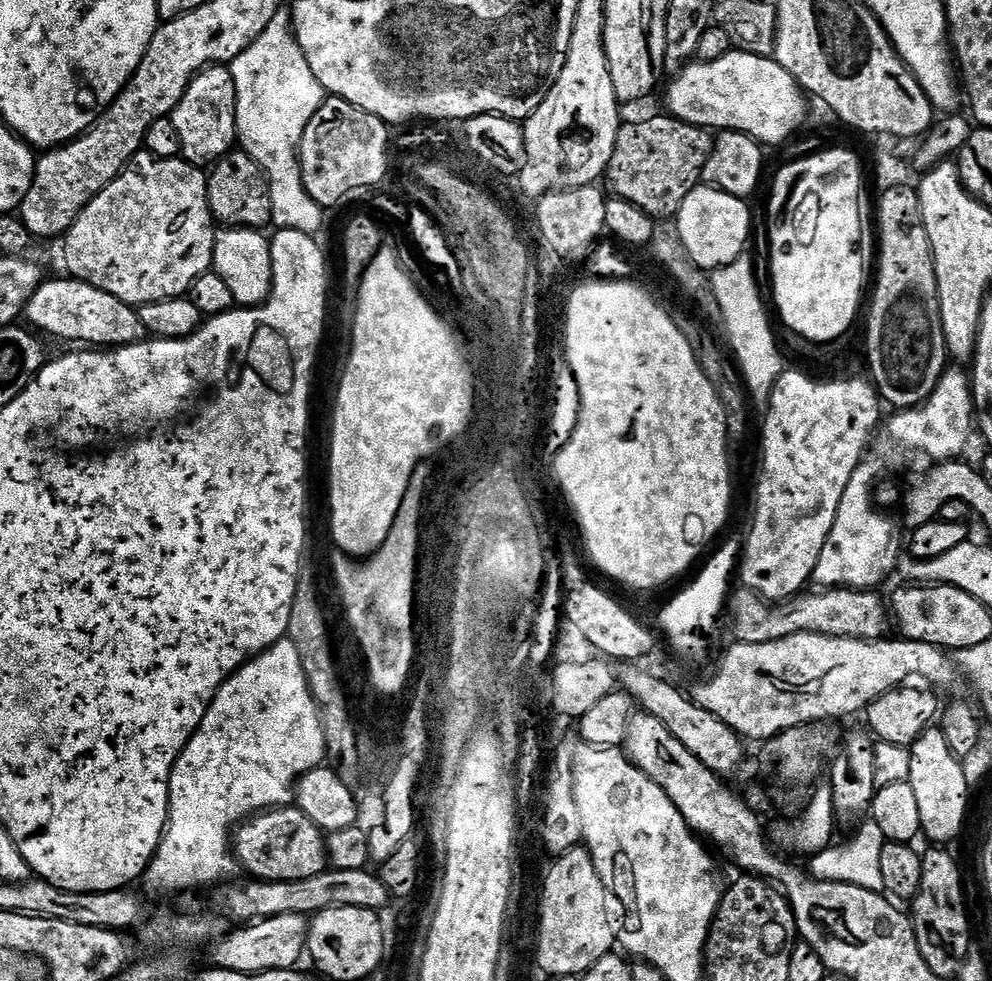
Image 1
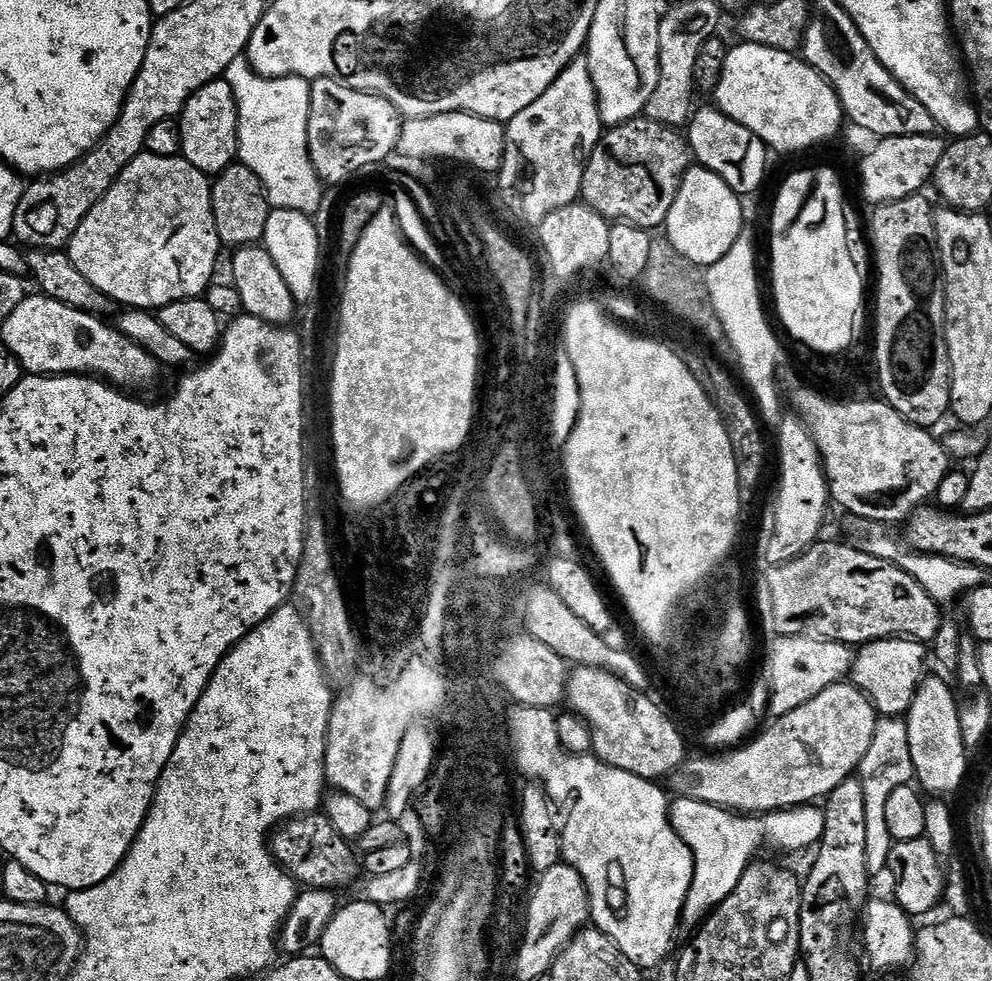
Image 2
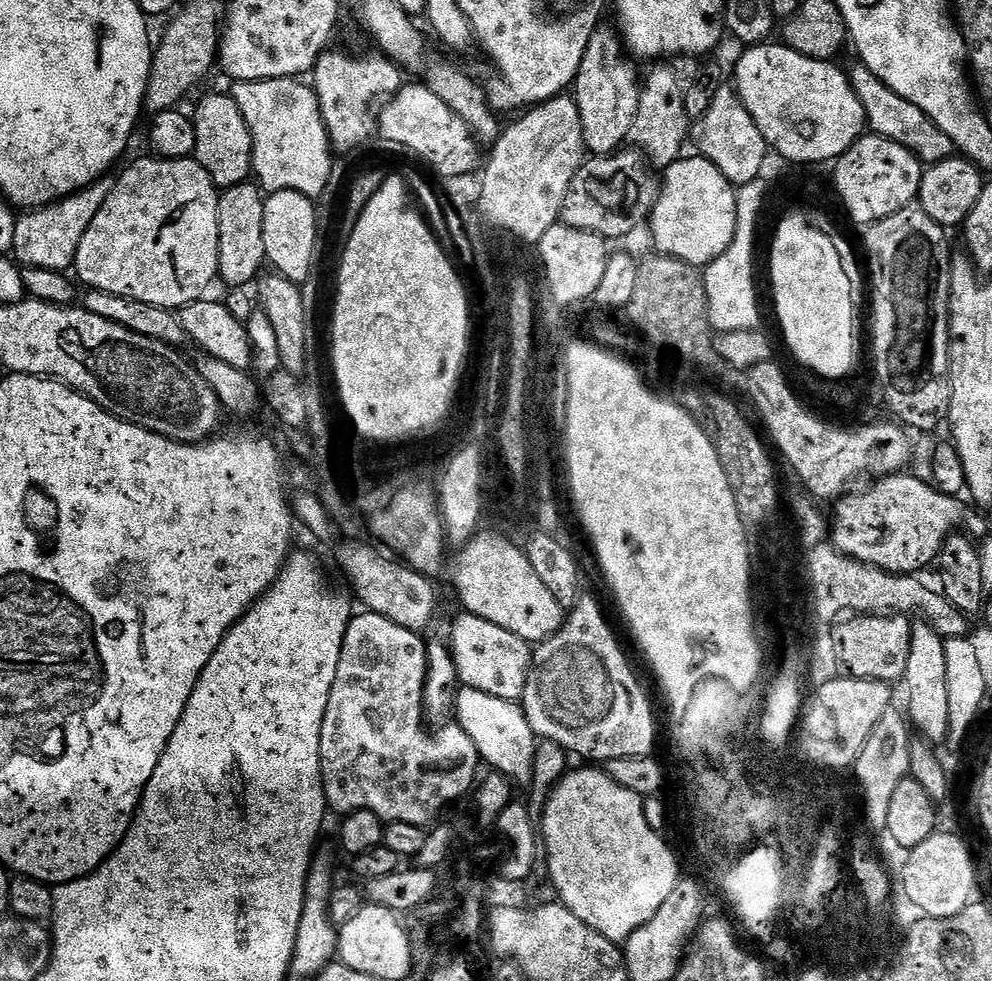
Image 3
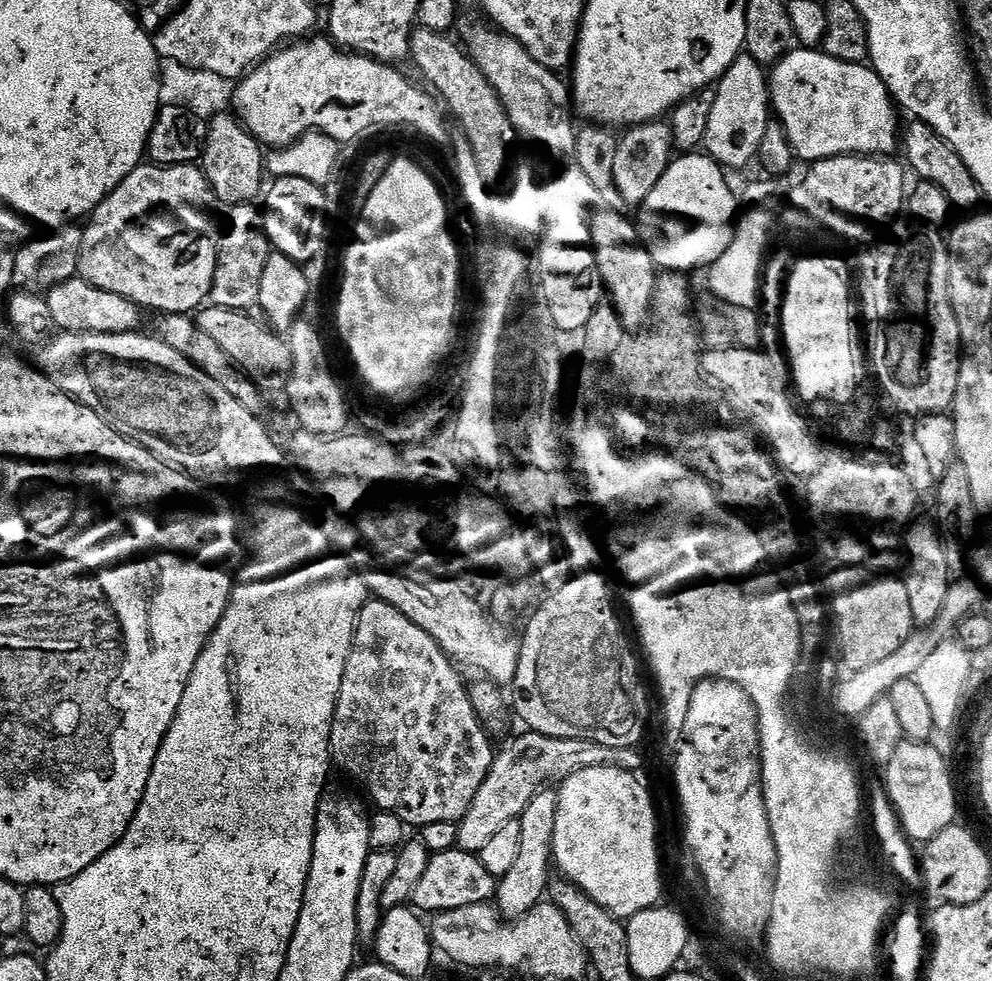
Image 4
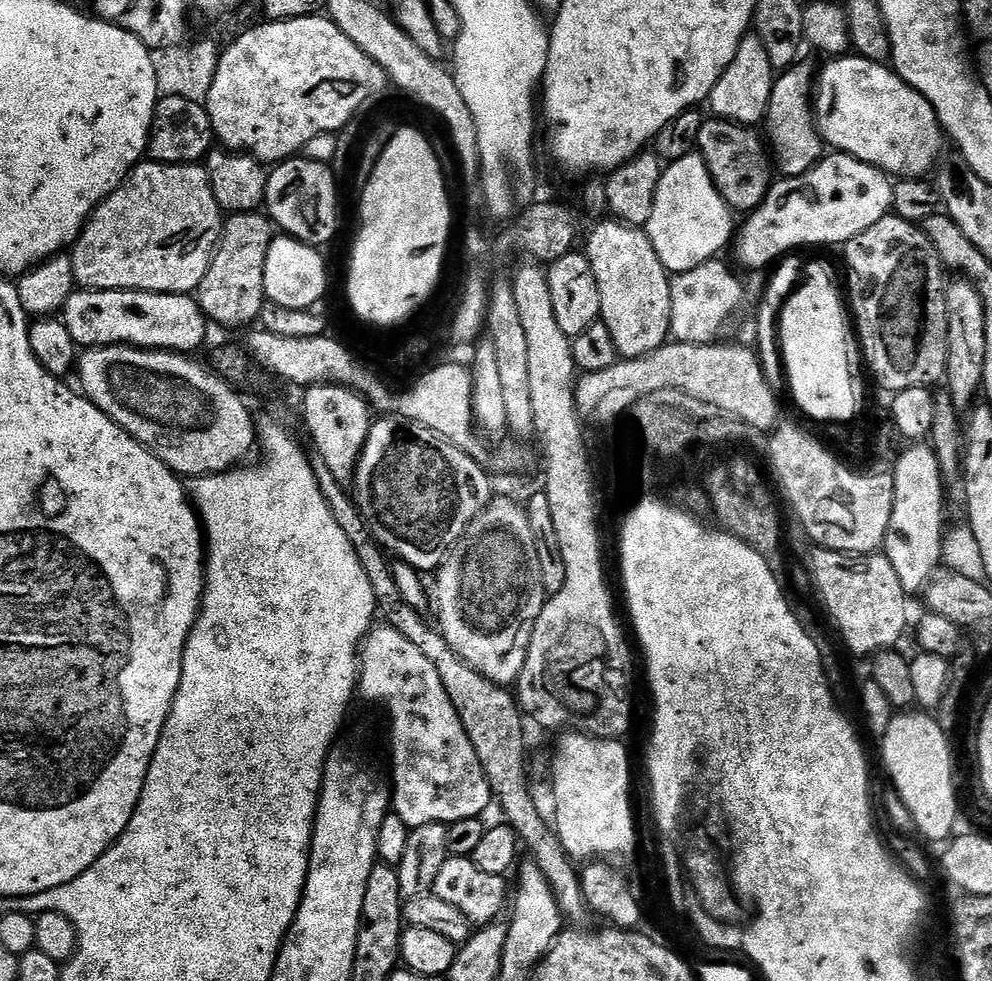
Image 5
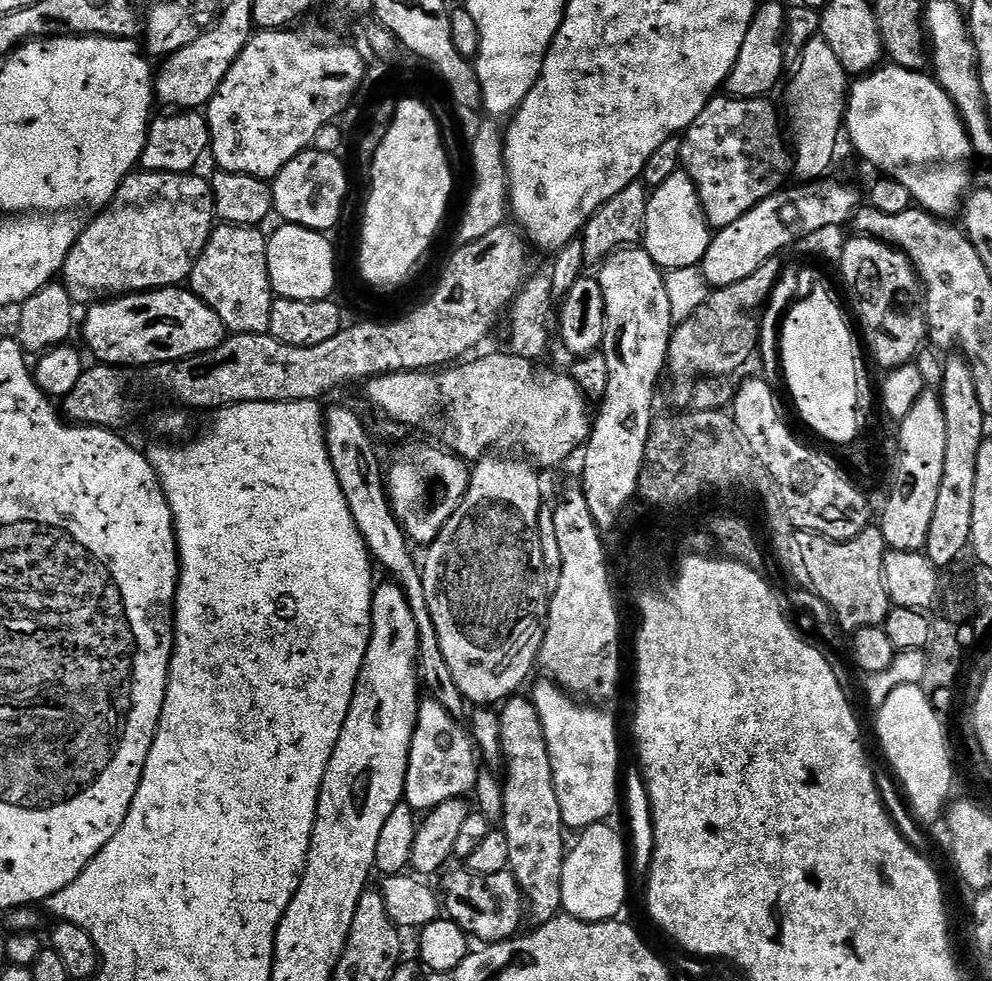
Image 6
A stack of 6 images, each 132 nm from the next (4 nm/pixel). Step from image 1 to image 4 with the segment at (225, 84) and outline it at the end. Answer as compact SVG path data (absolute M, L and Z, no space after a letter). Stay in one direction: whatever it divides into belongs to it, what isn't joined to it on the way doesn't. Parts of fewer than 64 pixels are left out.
M227 110L208 120L202 171L221 205L250 204L257 199L255 196L259 194L260 187L262 192L266 184L266 152L260 141L252 137L248 129Z

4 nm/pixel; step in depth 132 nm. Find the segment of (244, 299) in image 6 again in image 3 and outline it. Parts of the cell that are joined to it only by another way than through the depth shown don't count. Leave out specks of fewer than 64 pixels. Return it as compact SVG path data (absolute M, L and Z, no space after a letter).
M245 182L238 186L230 186L220 192L220 205L218 206L218 276L221 281L224 279L228 283L229 289L251 285L251 280L254 279L253 281L255 281L261 275L260 267L266 264L268 260L266 234L264 233L265 199L265 193L259 183L256 182Z

